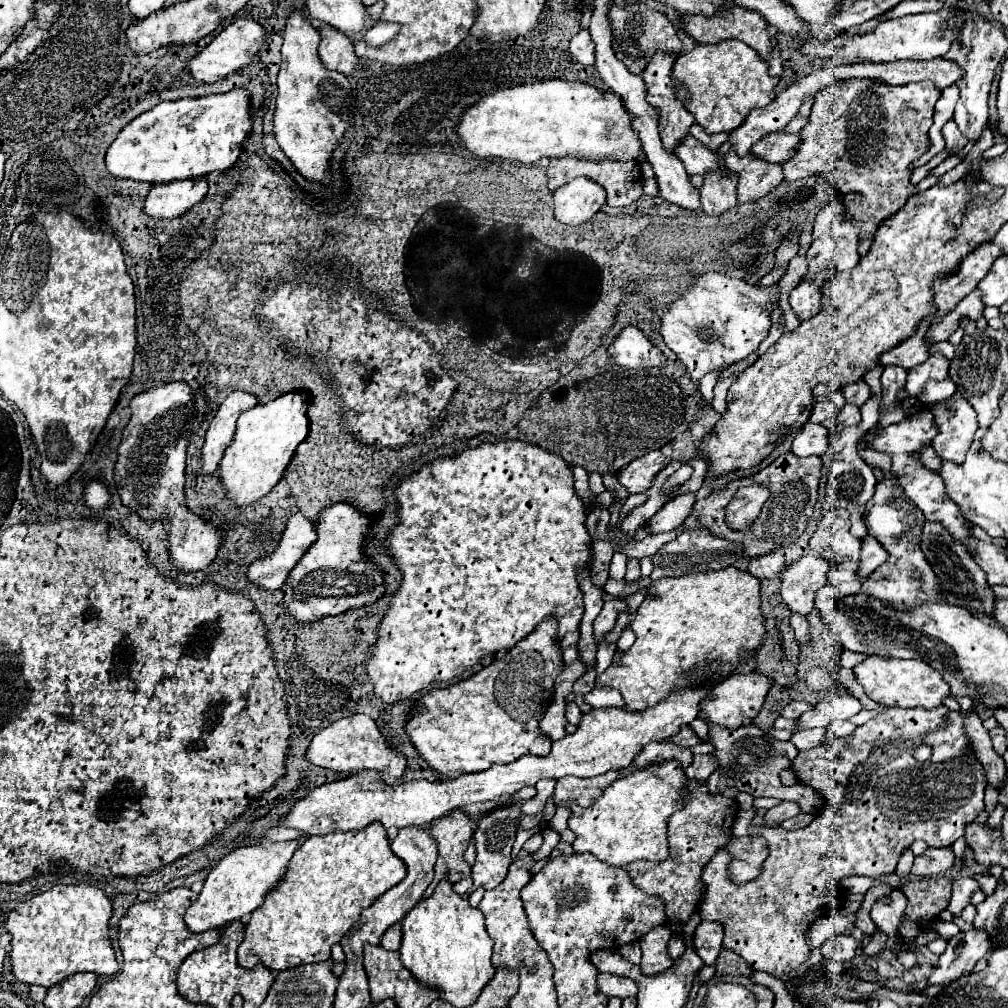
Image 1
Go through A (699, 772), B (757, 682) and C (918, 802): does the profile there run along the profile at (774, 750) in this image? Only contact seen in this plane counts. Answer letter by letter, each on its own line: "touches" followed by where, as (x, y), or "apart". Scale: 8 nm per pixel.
A: touches (715, 767)
B: touches (729, 728)
C: touches (816, 792)

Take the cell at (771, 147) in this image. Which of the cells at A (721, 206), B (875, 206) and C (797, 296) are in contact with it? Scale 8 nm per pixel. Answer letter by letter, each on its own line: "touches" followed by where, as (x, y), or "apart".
A: apart
B: touches (795, 148)
C: apart

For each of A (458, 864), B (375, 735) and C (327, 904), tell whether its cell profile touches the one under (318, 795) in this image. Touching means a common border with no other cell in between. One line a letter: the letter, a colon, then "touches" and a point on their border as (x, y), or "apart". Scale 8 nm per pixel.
A: touches (446, 813)
B: touches (378, 772)
C: touches (348, 830)

